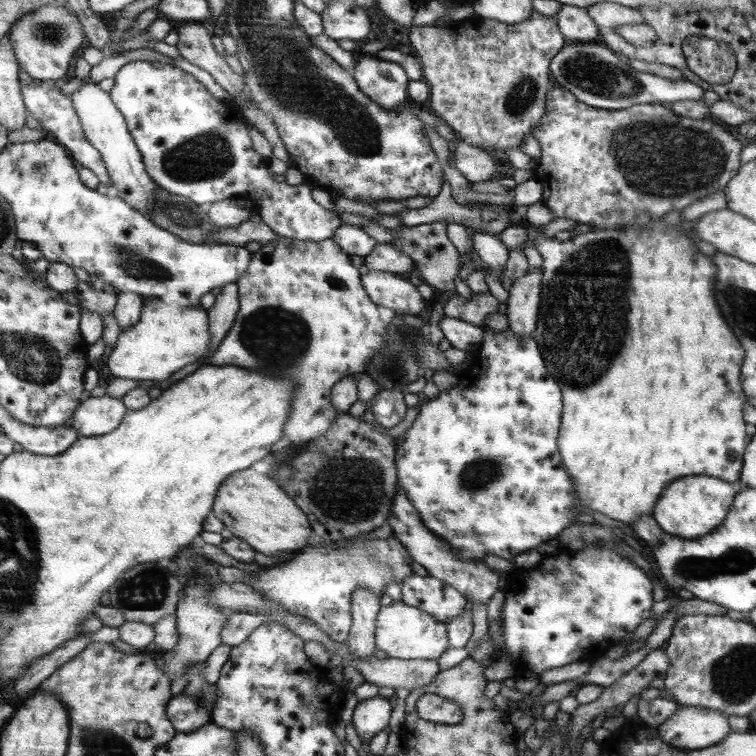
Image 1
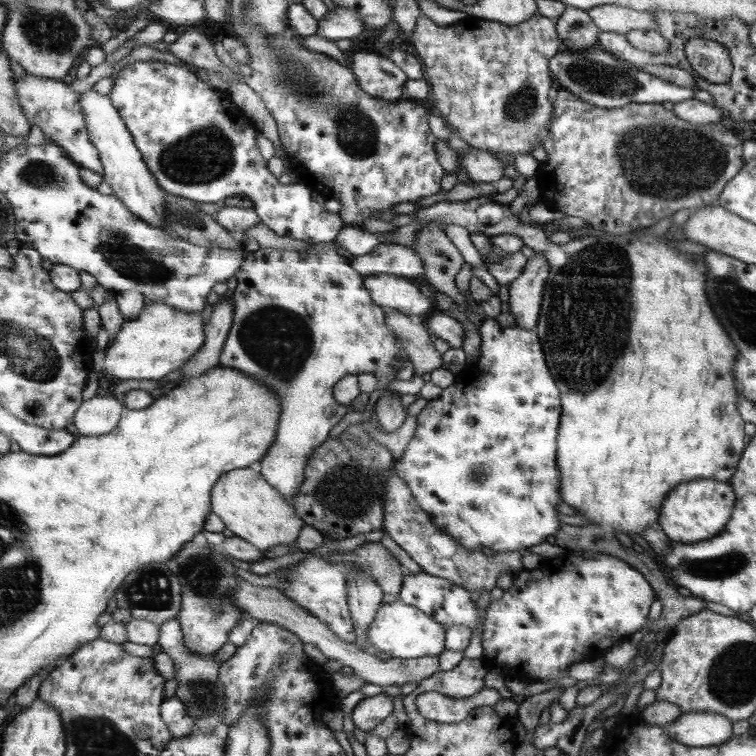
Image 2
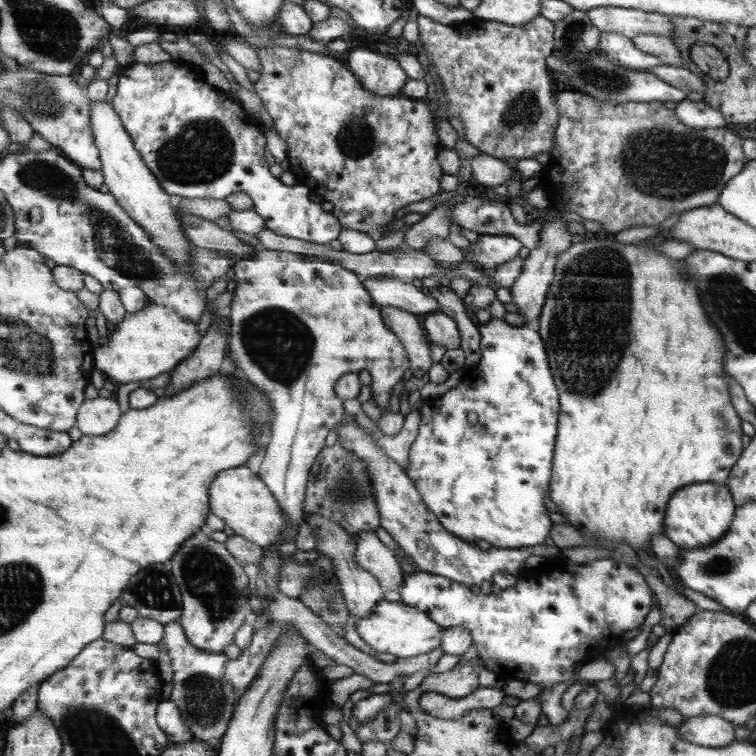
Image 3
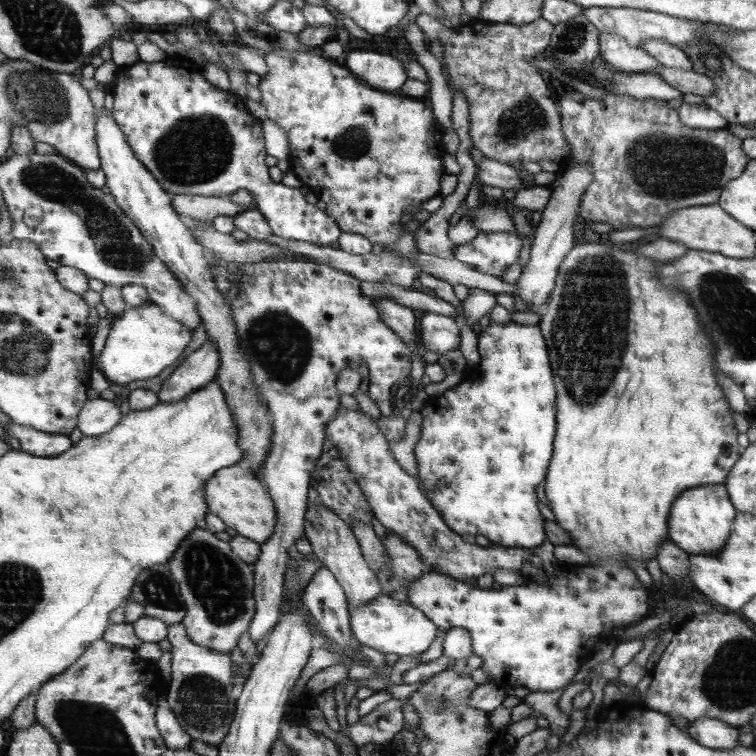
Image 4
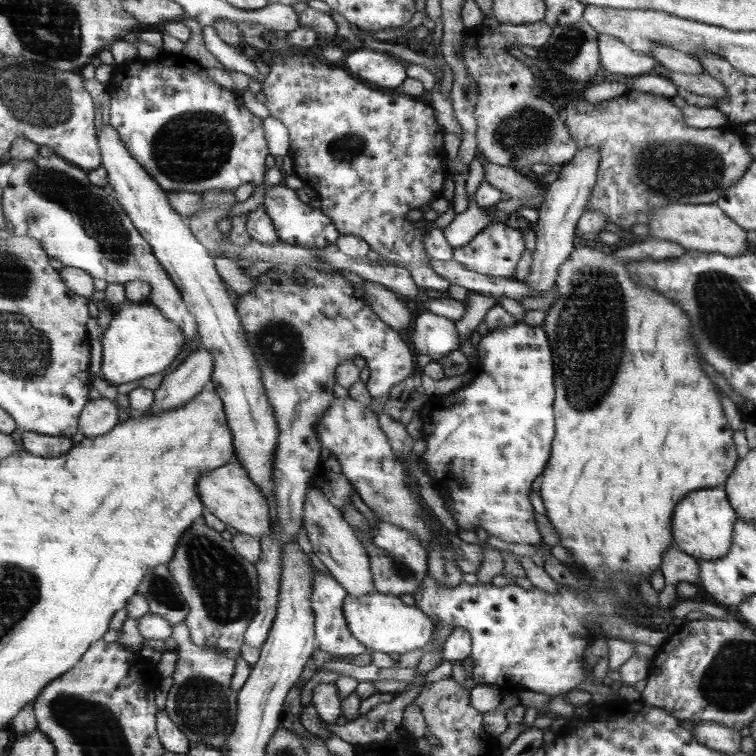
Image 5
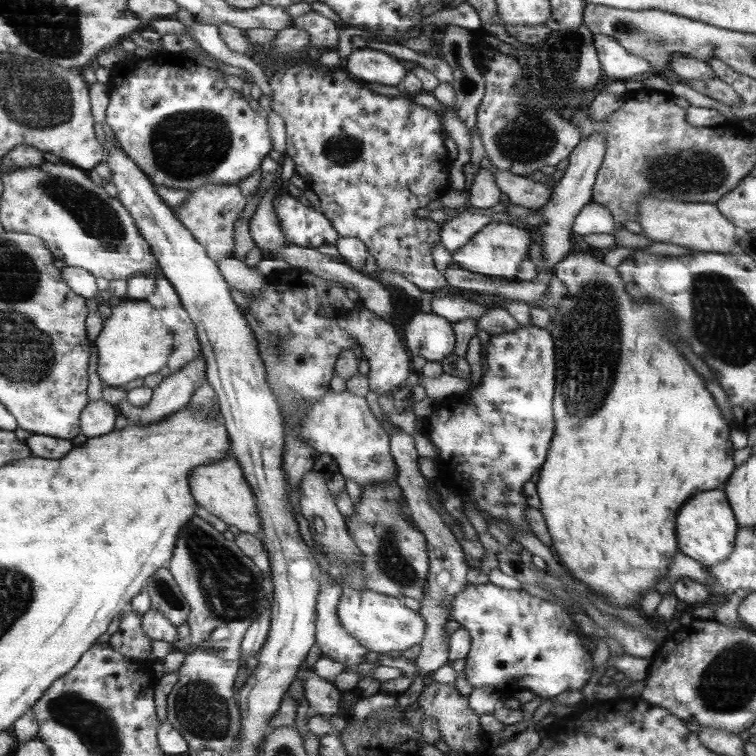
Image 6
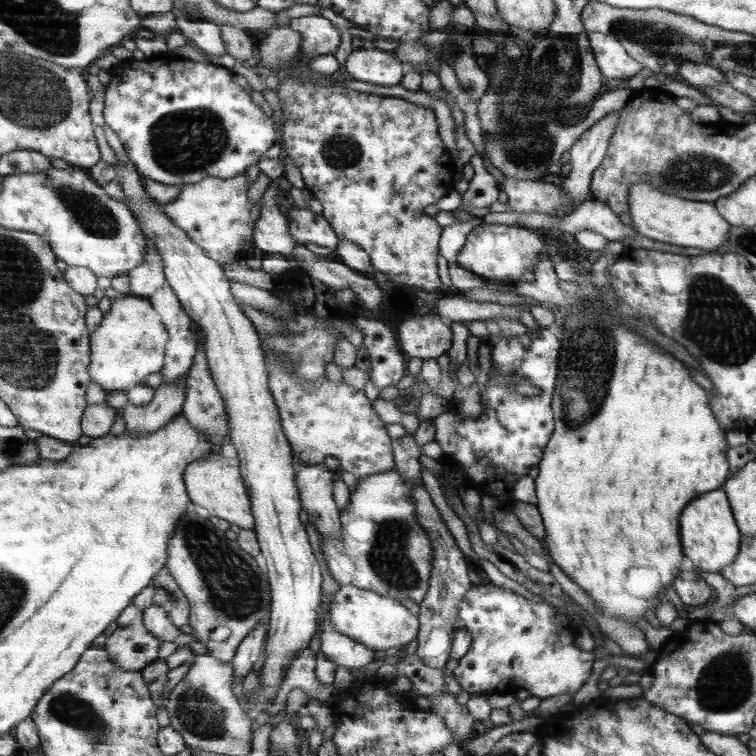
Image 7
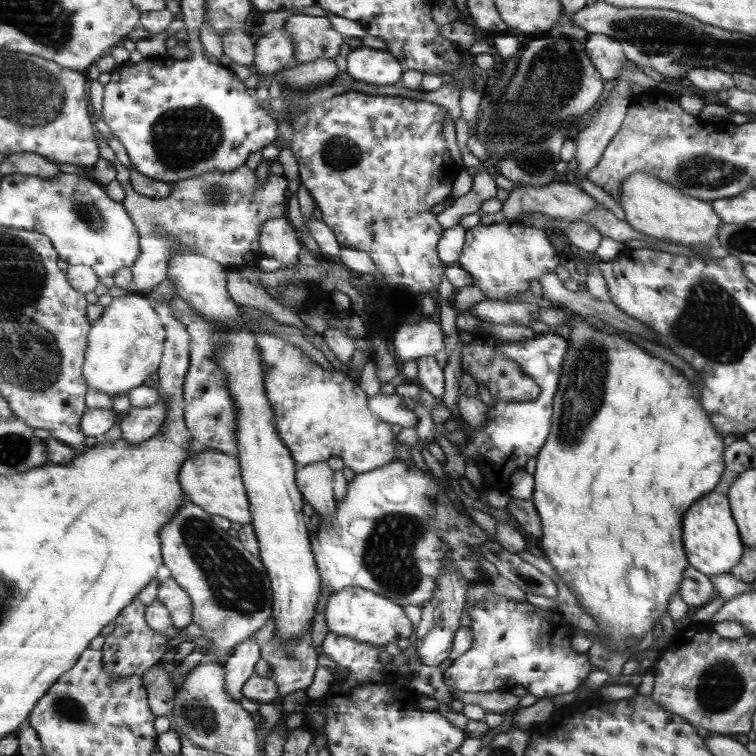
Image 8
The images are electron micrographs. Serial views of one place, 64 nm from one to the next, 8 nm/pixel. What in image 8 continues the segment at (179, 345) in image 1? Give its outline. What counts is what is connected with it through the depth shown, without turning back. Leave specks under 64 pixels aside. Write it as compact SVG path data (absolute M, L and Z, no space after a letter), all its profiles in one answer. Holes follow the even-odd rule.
M129 292L113 297L103 308L89 330L81 368L89 388L113 398L141 385L157 370L163 355L165 331L160 318L151 310L153 306L147 297Z

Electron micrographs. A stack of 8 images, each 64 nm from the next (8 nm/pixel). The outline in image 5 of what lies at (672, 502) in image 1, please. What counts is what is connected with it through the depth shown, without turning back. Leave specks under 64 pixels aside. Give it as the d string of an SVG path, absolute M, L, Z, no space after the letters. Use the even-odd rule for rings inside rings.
M722 486L691 491L673 510L673 543L677 549L680 548L695 560L721 559L732 546L733 525L737 518L739 516L729 504L727 493Z

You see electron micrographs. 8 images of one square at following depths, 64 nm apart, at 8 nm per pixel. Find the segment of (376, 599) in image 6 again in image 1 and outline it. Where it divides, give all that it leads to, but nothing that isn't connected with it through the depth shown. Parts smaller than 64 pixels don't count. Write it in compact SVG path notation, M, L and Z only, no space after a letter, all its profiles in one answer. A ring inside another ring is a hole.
M391 602L381 607L375 622L375 647L387 657L403 660L436 660L448 648L446 625L420 609L409 607L403 602Z

